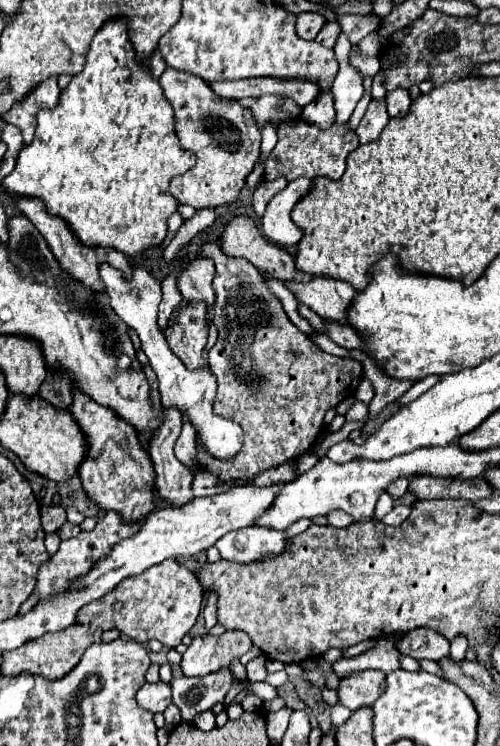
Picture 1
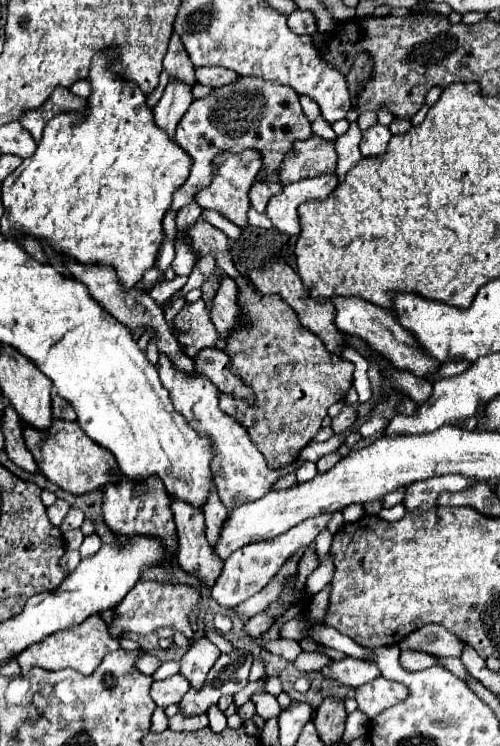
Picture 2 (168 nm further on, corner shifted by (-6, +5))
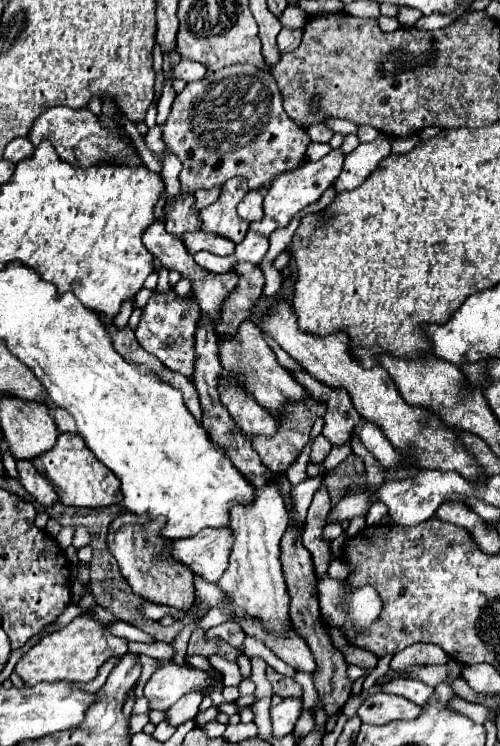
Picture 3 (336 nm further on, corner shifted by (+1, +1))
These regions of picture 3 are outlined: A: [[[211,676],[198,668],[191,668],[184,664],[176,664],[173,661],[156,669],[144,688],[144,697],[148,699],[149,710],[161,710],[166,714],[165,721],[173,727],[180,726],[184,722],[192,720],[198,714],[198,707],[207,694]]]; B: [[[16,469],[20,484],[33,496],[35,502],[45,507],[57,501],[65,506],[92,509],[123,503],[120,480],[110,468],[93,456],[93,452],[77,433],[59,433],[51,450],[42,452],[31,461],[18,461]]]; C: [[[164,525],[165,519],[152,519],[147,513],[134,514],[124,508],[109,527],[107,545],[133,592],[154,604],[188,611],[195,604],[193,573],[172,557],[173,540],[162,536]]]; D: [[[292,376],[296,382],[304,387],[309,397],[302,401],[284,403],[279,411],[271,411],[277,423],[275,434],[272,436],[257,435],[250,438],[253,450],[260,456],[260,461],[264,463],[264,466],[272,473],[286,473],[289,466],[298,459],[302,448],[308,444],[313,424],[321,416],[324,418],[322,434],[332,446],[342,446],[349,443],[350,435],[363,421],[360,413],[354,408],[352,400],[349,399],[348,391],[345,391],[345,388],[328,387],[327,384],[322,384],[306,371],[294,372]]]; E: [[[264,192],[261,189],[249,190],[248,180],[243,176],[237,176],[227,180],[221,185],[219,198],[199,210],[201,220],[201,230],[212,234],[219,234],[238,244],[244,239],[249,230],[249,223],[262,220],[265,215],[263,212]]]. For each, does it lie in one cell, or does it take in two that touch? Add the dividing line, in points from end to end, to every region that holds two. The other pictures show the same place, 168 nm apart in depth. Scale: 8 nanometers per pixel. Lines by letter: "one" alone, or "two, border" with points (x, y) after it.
A: two, border (206, 693), (201, 688), (187, 691), (166, 712)
B: two, border (31, 460), (31, 464), (52, 485), (58, 500)
C: one
D: two, border (309, 397), (320, 399), (326, 405), (323, 417)
E: two, border (249, 190), (236, 207), (236, 211), (248, 223)

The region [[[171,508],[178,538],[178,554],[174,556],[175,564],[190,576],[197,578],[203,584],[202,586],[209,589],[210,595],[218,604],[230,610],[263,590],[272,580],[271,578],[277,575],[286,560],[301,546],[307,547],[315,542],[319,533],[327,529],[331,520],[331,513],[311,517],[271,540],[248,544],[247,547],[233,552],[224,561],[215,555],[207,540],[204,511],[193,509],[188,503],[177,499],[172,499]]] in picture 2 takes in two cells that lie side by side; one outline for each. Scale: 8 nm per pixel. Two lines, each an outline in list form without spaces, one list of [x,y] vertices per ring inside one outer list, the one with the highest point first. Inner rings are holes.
[[[172,499],[172,512],[176,524],[176,532],[178,538],[178,554],[174,556],[174,562],[183,571],[197,578],[209,590],[215,586],[219,576],[221,576],[224,560],[215,555],[212,546],[206,537],[206,525],[204,521],[204,511],[193,509],[188,503],[177,499]]]
[[[324,513],[319,516],[311,517],[304,520],[302,524],[290,528],[287,532],[265,540],[262,542],[252,542],[247,547],[243,547],[238,551],[233,552],[226,561],[224,567],[217,580],[215,586],[209,590],[210,595],[221,606],[232,610],[238,607],[244,600],[250,599],[254,594],[258,594],[272,580],[273,576],[277,575],[279,569],[285,564],[298,548],[307,547],[312,542],[315,542],[321,531],[327,529],[327,525],[331,520],[331,513]]]

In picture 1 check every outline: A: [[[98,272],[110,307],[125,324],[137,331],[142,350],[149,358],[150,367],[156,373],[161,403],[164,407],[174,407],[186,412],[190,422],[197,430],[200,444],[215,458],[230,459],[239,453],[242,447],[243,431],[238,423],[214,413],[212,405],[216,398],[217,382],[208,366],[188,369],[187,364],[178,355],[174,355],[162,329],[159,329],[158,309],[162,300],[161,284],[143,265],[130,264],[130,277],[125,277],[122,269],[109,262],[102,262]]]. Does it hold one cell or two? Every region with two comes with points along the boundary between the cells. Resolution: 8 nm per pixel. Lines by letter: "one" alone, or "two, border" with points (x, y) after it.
A: one

